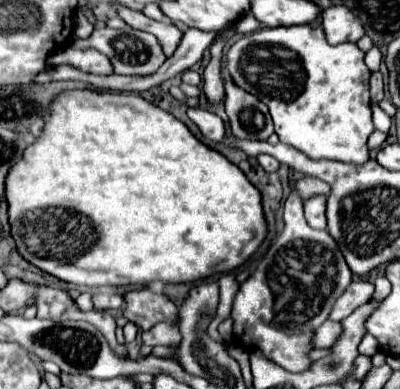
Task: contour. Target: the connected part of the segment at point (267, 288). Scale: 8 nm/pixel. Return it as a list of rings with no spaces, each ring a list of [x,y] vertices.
[[[293,189],[285,201],[285,229],[283,233],[275,239],[275,243],[269,247],[269,251],[263,255],[259,261],[255,273],[241,285],[235,301],[233,301],[233,311],[231,317],[235,321],[233,333],[235,337],[249,349],[261,349],[267,359],[275,361],[283,369],[289,371],[303,371],[311,365],[307,359],[307,351],[311,351],[311,337],[315,327],[319,327],[327,317],[341,293],[347,289],[351,283],[351,271],[347,269],[347,263],[335,243],[335,239],[327,231],[317,231],[305,225],[303,217],[303,203],[297,191]]]

